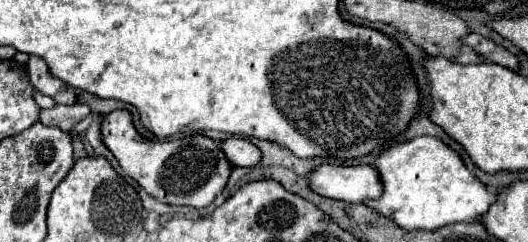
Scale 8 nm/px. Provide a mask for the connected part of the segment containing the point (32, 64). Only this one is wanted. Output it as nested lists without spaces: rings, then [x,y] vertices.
[[[30,56],[26,70],[28,70],[28,78],[30,78],[32,86],[46,96],[54,96],[60,88],[64,88],[64,82],[54,78],[50,74],[50,70],[46,70],[46,62],[42,62],[42,58],[38,58],[38,56]]]

